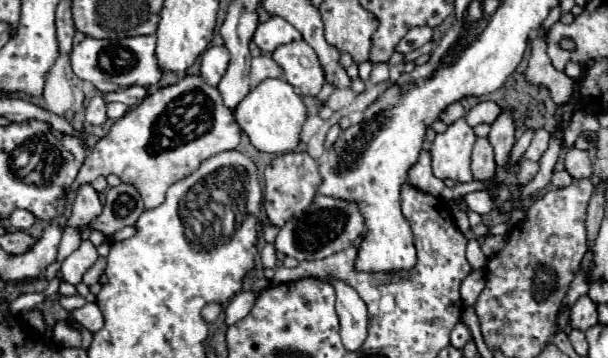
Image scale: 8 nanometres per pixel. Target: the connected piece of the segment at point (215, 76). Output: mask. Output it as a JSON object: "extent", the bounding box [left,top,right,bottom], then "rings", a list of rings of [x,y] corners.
{"extent":[202,46,230,86],"rings":[[[212,46],[204,52],[202,56],[202,78],[208,82],[208,84],[214,84],[218,86],[220,78],[224,76],[226,68],[228,68],[228,60],[230,60],[230,54],[224,46]]]}

